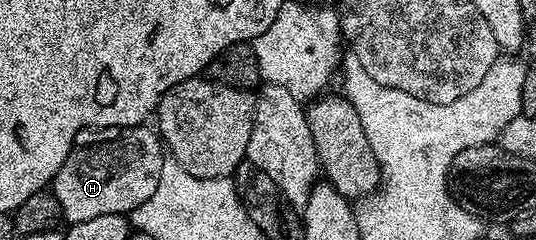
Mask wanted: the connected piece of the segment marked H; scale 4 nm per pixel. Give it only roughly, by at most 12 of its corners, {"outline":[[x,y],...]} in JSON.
{"outline":[[144,125],[99,128],[116,155],[77,146],[50,184],[69,224],[127,216],[166,155]]}

